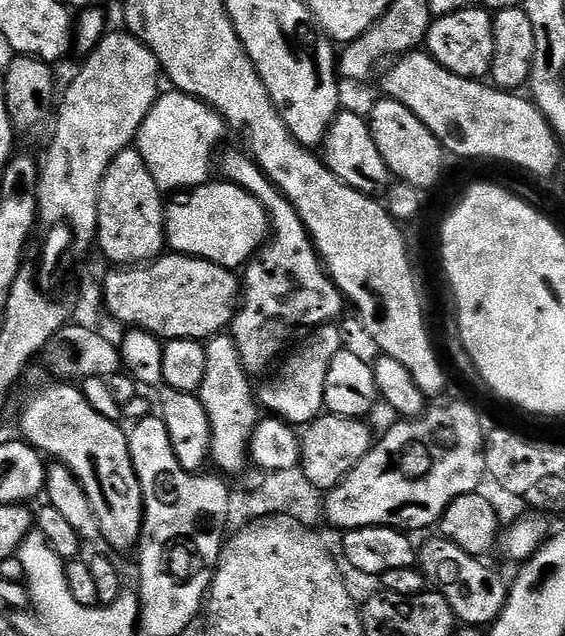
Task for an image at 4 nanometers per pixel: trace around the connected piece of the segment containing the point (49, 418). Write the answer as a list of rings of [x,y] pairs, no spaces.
[[[52,380],[49,386],[44,386],[28,403],[24,406],[24,411],[20,414],[20,430],[23,441],[27,442],[29,446],[33,446],[39,450],[41,454],[47,456],[49,459],[55,460],[57,463],[63,464],[70,468],[72,475],[77,478],[82,484],[82,488],[86,492],[86,496],[90,500],[90,508],[94,508],[94,516],[98,516],[98,524],[100,525],[100,538],[103,541],[108,541],[110,545],[116,550],[132,550],[137,549],[140,540],[140,529],[144,523],[144,497],[142,496],[142,488],[138,484],[138,476],[134,472],[134,464],[130,460],[130,448],[128,447],[128,435],[122,429],[116,427],[117,423],[113,419],[102,416],[98,412],[94,412],[94,408],[90,408],[90,404],[86,400],[83,389],[79,385],[73,384],[68,380]]]

